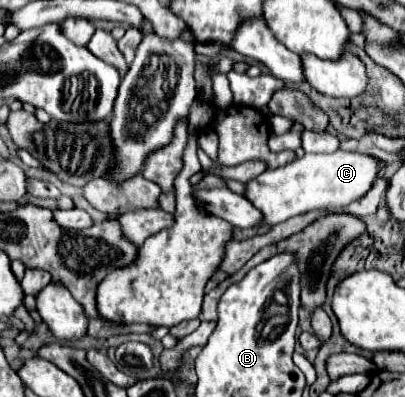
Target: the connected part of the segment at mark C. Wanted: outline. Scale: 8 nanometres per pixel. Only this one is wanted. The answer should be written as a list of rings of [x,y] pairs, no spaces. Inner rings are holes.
[[[337,150],[333,154],[305,154],[303,158],[297,158],[281,168],[267,170],[245,184],[245,198],[263,214],[257,228],[271,228],[287,218],[311,210],[333,210],[359,200],[375,182],[377,172],[379,162],[359,152]]]

